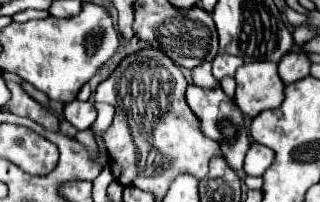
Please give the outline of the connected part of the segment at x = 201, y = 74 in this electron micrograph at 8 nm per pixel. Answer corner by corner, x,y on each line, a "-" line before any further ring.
200,64
198,68
192,70
192,82
196,86
202,86
202,88
214,88
218,82
214,80
212,72
210,72
210,64

